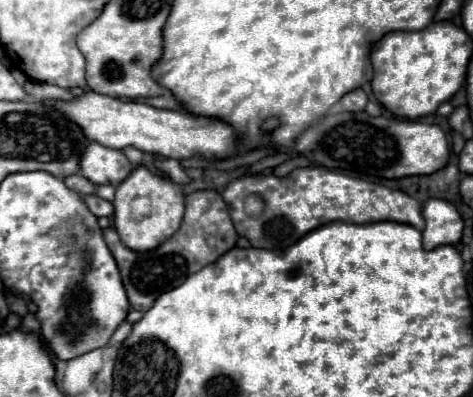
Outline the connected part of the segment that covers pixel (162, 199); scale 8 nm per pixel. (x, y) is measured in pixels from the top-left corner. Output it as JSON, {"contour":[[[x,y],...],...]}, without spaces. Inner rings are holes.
{"contour":[[[135,168],[117,186],[113,206],[115,206],[113,226],[115,226],[123,246],[127,246],[129,250],[135,250],[135,252],[149,252],[149,250],[155,250],[157,246],[161,246],[167,238],[171,238],[177,232],[177,228],[181,226],[181,220],[183,220],[183,212],[185,212],[181,188],[175,182],[171,182],[169,178],[159,178],[159,176],[151,174],[147,168]],[[141,196],[149,198],[151,208],[149,208],[149,212],[145,216],[135,218],[131,202],[135,198],[141,198]]]}

